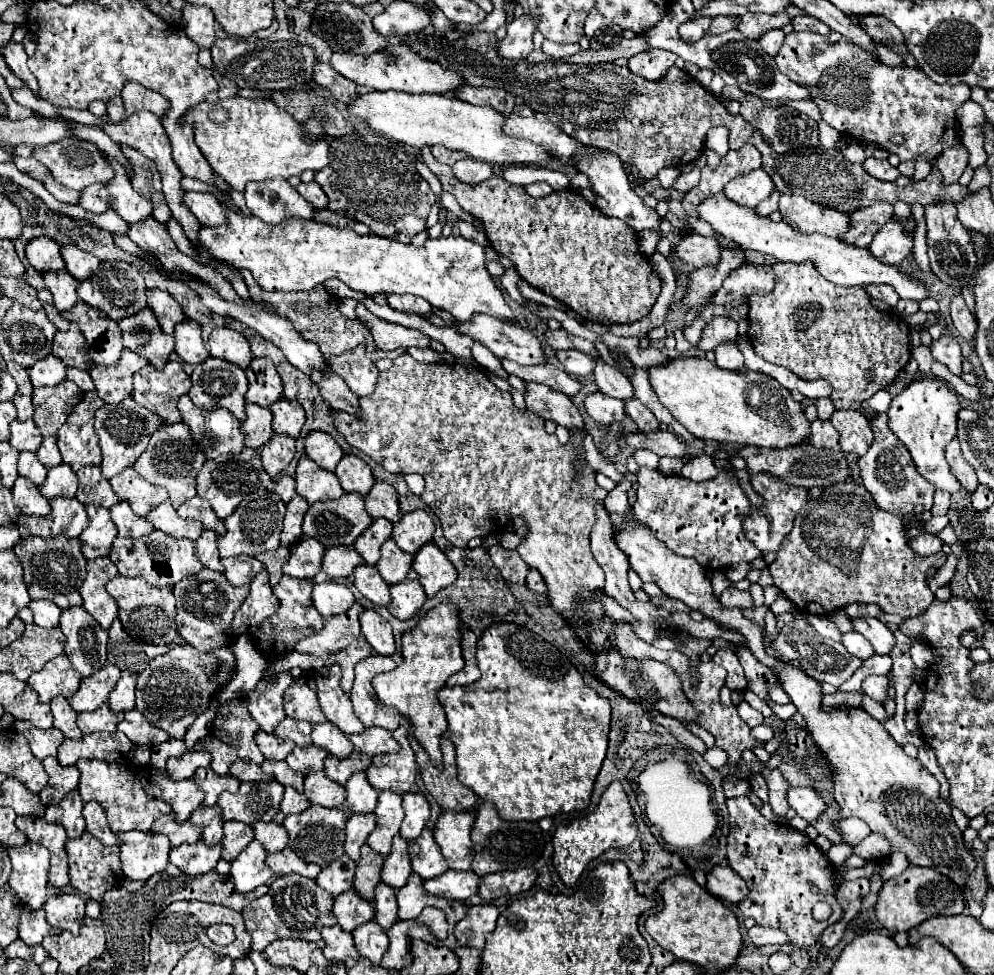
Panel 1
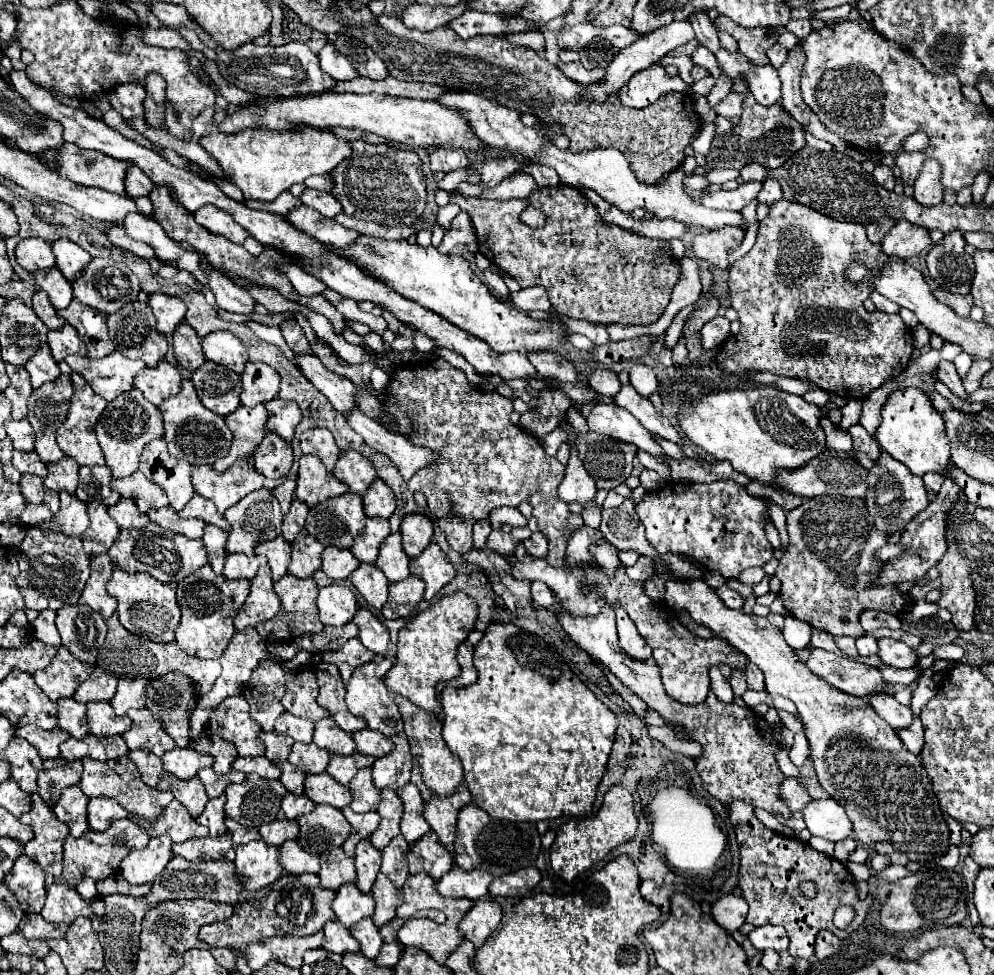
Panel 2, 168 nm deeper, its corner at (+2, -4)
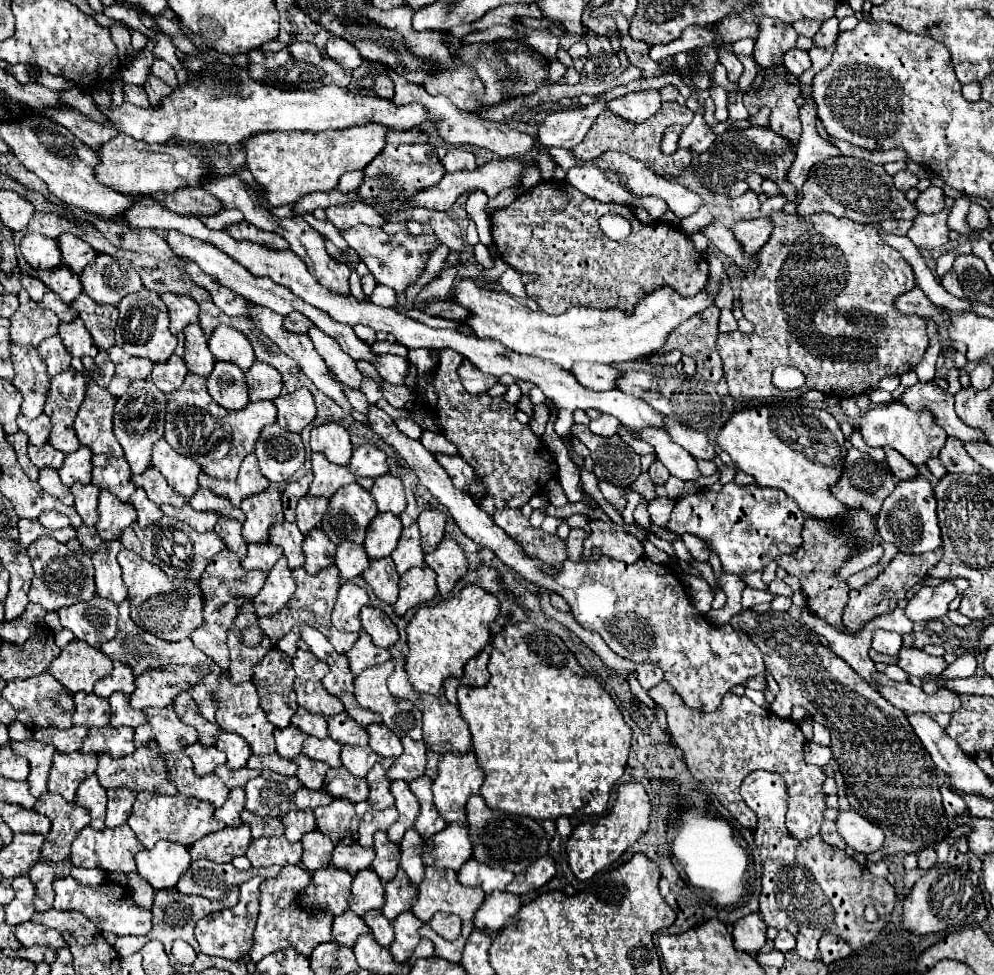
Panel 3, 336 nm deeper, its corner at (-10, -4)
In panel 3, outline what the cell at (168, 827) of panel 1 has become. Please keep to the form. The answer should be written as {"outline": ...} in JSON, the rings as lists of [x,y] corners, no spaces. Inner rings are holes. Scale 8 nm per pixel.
{"outline":[[[138,793],[134,801],[134,809],[128,817],[128,825],[136,833],[136,837],[142,841],[146,849],[152,849],[158,839],[168,839],[182,843],[190,847],[194,841],[202,839],[204,835],[210,835],[214,831],[224,829],[226,825],[218,819],[214,819],[214,807],[206,801],[198,801],[194,797],[186,795],[158,795],[158,793]]]}

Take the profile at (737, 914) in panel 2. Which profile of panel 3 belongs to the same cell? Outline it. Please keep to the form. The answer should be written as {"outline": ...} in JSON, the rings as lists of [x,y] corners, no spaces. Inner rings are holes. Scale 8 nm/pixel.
{"outline":[[[750,913],[738,919],[732,925],[732,937],[734,937],[734,947],[738,951],[746,953],[760,951],[766,941],[766,923],[762,921],[760,913]]]}

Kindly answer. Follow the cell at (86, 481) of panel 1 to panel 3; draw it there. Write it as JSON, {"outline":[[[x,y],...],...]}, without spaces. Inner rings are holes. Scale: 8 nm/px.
{"outline":[[[96,455],[92,459],[92,465],[94,465],[92,485],[96,485],[98,489],[106,489],[114,493],[116,497],[120,497],[120,501],[128,501],[128,497],[136,491],[136,487],[130,481],[132,473],[124,457],[114,459],[114,457]]]}

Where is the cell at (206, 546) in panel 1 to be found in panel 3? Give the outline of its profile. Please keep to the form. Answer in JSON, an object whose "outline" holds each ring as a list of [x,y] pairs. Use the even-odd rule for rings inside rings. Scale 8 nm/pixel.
{"outline":[[[220,517],[216,523],[216,535],[222,537],[224,545],[242,561],[246,557],[246,541],[242,539],[242,523],[228,519],[228,517]]]}

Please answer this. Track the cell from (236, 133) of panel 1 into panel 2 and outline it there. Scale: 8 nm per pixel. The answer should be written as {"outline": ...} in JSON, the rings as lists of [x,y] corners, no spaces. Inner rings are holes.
{"outline":[[[214,125],[210,135],[200,139],[200,145],[222,165],[224,173],[240,187],[250,201],[274,201],[294,183],[304,183],[310,175],[326,175],[352,153],[352,143],[336,137],[328,129],[300,131],[268,131],[242,129],[236,135],[224,135]]]}

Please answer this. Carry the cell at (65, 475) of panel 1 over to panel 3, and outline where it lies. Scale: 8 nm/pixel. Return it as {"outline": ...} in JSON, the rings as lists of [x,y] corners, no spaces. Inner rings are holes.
{"outline":[[[80,447],[76,453],[66,455],[66,461],[60,469],[60,479],[66,487],[72,483],[88,485],[92,479],[92,453],[86,447]]]}

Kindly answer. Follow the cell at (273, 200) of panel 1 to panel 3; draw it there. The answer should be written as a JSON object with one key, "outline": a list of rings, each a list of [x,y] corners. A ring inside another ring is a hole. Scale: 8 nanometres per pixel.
{"outline":[[[356,225],[356,227],[348,229],[348,233],[342,233],[342,237],[346,239],[348,247],[352,247],[358,253],[358,257],[368,265],[376,283],[388,285],[394,291],[402,291],[402,293],[424,269],[424,265],[420,261],[420,253],[432,253],[440,245],[440,241],[436,239],[436,235],[430,227],[424,227],[424,235],[416,237],[416,235],[406,235],[406,233],[388,235],[380,227]]]}

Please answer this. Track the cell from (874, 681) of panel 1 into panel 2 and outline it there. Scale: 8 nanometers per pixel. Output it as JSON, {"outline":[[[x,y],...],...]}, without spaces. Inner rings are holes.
{"outline":[[[892,695],[888,697],[870,697],[870,703],[874,705],[874,711],[894,729],[904,729],[912,723],[912,711],[910,707],[898,703]]]}

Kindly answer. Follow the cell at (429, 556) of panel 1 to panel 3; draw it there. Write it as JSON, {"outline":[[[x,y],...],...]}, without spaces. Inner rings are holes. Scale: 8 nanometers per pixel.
{"outline":[[[448,537],[440,541],[434,553],[426,555],[426,565],[436,571],[438,593],[442,597],[446,597],[454,589],[456,581],[464,577],[468,571],[468,563],[462,549],[456,545],[454,539],[448,539]]]}

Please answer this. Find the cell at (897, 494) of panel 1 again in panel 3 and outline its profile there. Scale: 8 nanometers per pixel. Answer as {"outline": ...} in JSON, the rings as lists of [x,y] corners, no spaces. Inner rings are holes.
{"outline":[[[924,475],[896,483],[894,493],[884,499],[884,505],[878,513],[878,529],[880,537],[894,543],[902,553],[926,553],[942,545],[940,525],[936,517],[936,499],[930,481]]]}

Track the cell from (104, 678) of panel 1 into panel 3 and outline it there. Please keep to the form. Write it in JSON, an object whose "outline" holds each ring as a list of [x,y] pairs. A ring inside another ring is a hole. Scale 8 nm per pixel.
{"outline":[[[120,661],[114,663],[114,669],[108,677],[100,679],[96,685],[94,685],[94,693],[98,697],[110,697],[112,693],[126,693],[130,695],[134,691],[134,675],[132,675],[132,669]]]}

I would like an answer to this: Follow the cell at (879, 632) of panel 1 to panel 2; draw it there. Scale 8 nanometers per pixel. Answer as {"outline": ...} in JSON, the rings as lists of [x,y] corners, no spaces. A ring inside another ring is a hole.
{"outline":[[[878,639],[878,645],[880,645],[878,655],[886,665],[892,665],[892,667],[898,667],[898,669],[916,667],[918,655],[906,643],[896,641],[896,639]]]}

